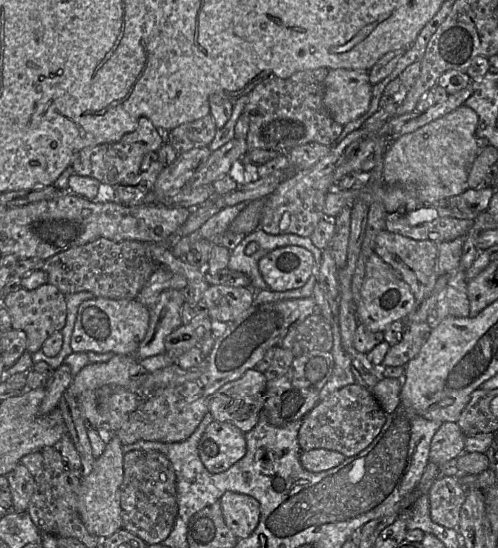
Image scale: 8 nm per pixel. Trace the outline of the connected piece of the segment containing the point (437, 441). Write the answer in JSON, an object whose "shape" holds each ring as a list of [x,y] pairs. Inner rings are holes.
{"shape":[[[442,422],[430,444],[429,461],[442,465],[465,452],[466,435],[456,422]]]}

